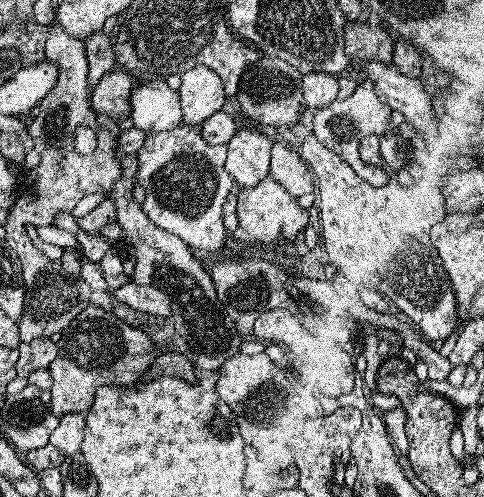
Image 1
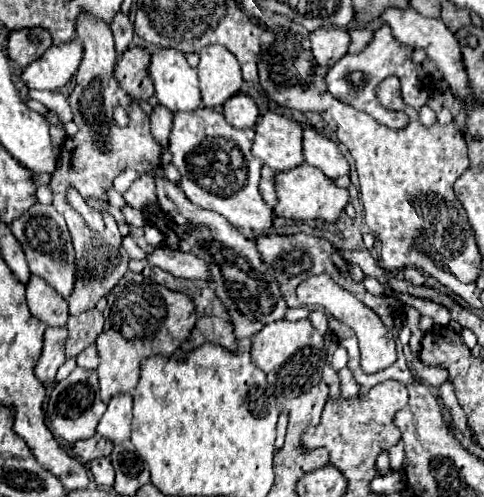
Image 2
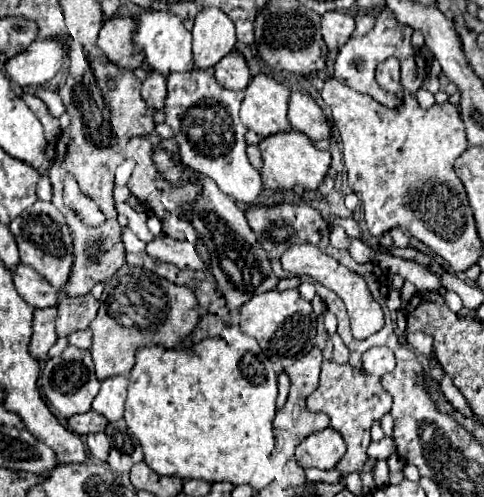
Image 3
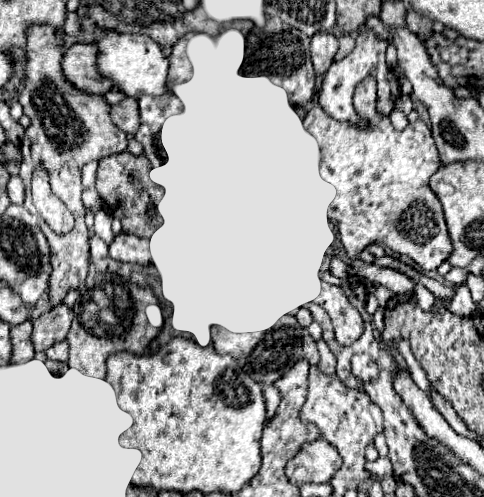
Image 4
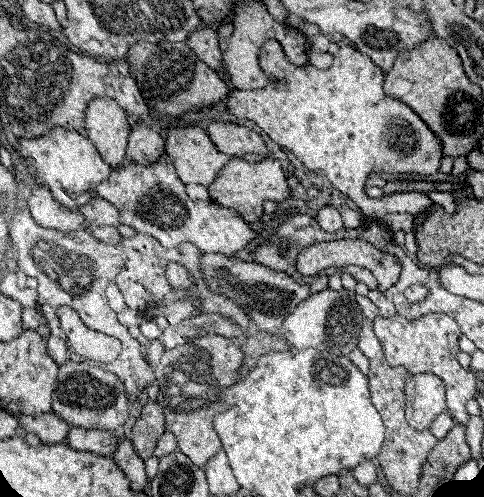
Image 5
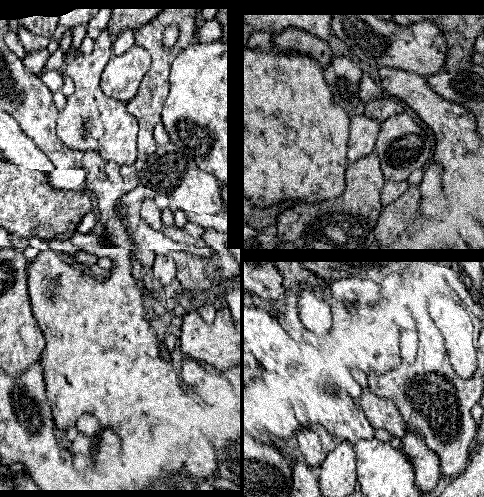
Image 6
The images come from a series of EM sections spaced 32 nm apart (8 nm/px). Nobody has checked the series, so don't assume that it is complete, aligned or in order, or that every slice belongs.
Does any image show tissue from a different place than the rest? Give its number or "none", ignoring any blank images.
none

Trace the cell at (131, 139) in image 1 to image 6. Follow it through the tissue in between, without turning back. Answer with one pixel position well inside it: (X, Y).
(381, 412)

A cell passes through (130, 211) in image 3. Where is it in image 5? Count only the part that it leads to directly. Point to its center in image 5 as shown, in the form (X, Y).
(149, 329)

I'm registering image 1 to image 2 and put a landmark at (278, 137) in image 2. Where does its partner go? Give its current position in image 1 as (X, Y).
(248, 154)

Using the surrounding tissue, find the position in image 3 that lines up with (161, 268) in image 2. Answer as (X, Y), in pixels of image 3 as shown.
(163, 260)

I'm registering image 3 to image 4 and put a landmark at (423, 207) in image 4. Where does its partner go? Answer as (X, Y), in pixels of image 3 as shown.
(448, 195)

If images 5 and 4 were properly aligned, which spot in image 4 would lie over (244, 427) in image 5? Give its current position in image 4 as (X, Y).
(129, 379)

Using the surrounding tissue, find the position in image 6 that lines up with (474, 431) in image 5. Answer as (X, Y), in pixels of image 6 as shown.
(98, 25)

